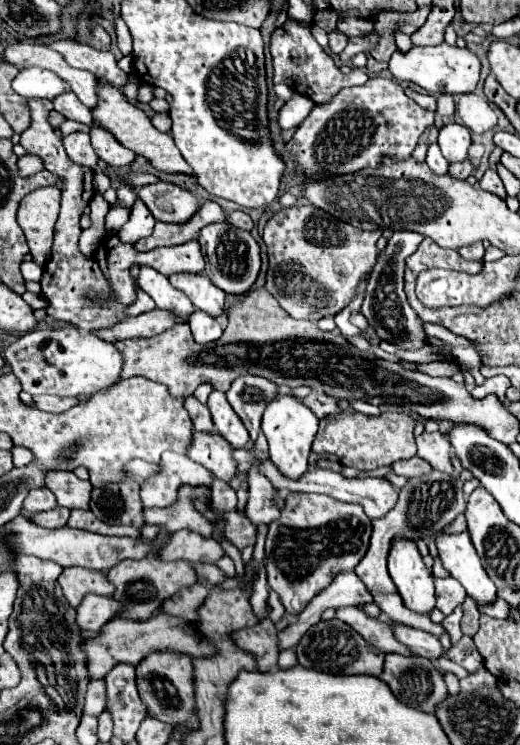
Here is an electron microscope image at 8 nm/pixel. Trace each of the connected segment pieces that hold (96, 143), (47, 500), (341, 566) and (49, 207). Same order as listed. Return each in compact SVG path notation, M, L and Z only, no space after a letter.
M98 125L92 127L90 137L92 137L92 147L94 147L96 155L102 161L106 161L110 167L126 167L126 165L130 165L136 159L134 151L126 149L124 145L120 145L114 139L114 135L110 135L108 131L104 131Z
M38 487L38 489L30 489L28 497L24 499L24 511L48 511L48 509L56 509L58 501L56 495L48 489L48 487Z
M290 493L280 517L268 525L266 575L290 615L304 607L334 581L338 571L354 571L370 541L370 519L360 505L342 503L328 495Z
M42 187L28 193L18 209L18 223L26 235L34 261L44 267L50 257L54 223L60 211L60 189Z

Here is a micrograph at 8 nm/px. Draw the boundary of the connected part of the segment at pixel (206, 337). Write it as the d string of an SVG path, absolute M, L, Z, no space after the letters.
M194 311L188 319L188 325L198 343L216 341L222 335L222 327L218 325L218 321L210 319L210 315L206 315L204 311Z

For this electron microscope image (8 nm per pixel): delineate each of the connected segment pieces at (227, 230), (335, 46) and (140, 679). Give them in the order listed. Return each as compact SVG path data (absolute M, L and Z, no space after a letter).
M212 223L200 231L200 251L206 259L204 275L226 293L240 295L252 287L260 271L260 247L248 231L230 227L230 223Z
M332 31L332 33L328 33L328 37L330 37L330 49L332 49L332 53L338 55L344 49L348 37L344 33L340 33L340 31Z
M152 651L142 663L136 665L136 685L140 699L148 707L148 713L170 725L190 725L198 727L194 711L194 685L192 685L192 661L188 655L178 655L176 651Z

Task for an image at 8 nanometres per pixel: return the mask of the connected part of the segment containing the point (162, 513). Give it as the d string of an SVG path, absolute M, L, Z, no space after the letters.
M180 487L178 489L178 503L174 507L144 509L145 524L162 525L168 531L178 529L192 529L200 535L212 537L212 523L208 517L196 509L196 499L210 499L210 487Z

